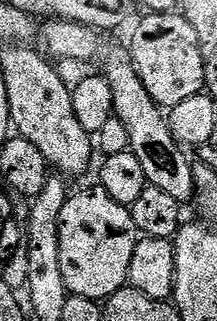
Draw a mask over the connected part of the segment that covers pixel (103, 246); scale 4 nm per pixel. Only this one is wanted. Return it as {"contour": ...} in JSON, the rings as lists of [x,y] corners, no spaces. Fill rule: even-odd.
{"contour":[[[93,184],[90,190],[70,193],[69,199],[63,204],[63,212],[59,212],[59,272],[66,291],[72,296],[83,296],[100,303],[126,289],[131,256],[135,256],[138,241],[132,209],[111,200],[102,186]]]}

